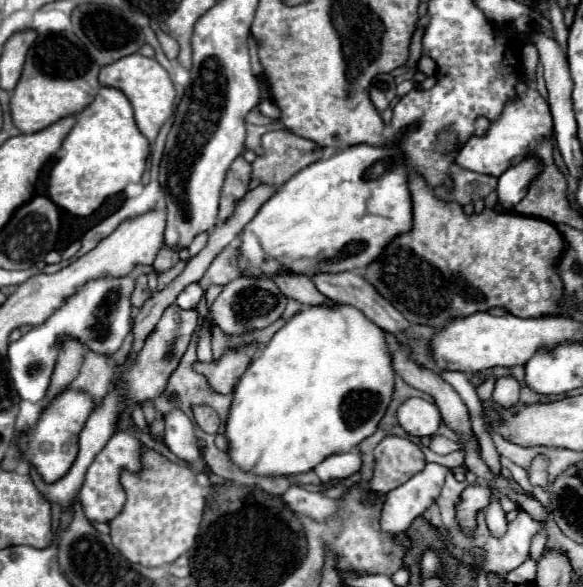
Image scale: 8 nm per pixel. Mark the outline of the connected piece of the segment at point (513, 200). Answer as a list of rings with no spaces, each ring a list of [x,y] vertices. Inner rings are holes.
[[[521,161],[521,165],[515,165],[513,169],[507,169],[497,183],[497,199],[499,205],[505,209],[517,205],[525,197],[525,189],[529,187],[529,181],[537,175],[537,161]]]

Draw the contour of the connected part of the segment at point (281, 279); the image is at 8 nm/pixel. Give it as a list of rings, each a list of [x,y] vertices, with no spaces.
[[[281,271],[277,275],[271,277],[275,281],[275,285],[281,289],[281,293],[285,293],[291,299],[297,299],[303,305],[331,305],[333,301],[327,299],[325,295],[317,293],[313,281],[305,275],[297,275],[297,273],[289,273],[289,271]]]

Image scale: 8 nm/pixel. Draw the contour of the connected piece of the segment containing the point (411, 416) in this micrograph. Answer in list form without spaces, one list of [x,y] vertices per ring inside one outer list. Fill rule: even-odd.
[[[409,399],[397,409],[397,419],[401,427],[415,437],[427,437],[435,435],[441,425],[441,415],[435,403],[429,403],[425,399]]]

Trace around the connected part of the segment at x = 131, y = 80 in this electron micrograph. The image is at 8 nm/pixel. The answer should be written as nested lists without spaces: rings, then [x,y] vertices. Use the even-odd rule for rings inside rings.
[[[133,53],[129,57],[123,57],[121,61],[115,61],[113,65],[101,67],[99,85],[101,87],[115,87],[115,89],[123,91],[135,111],[135,123],[137,123],[139,131],[149,141],[155,141],[161,125],[171,117],[173,105],[175,105],[175,87],[169,79],[169,73],[155,59]]]

